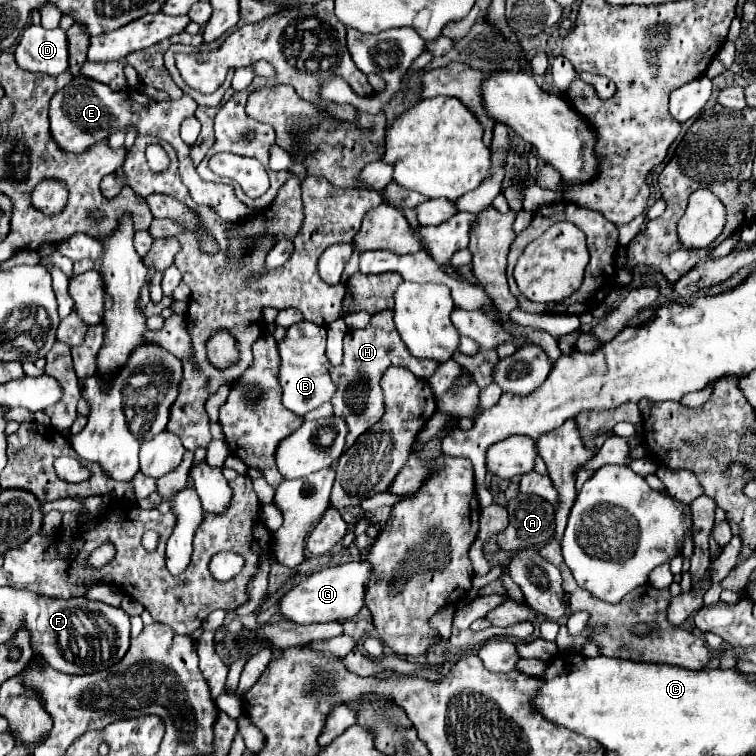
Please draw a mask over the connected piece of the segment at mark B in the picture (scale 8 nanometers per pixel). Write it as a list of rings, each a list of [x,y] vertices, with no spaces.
[[[302,321],[290,327],[286,339],[278,343],[280,359],[282,359],[282,367],[280,367],[282,403],[286,409],[290,409],[300,417],[316,409],[320,403],[330,401],[336,389],[328,375],[330,363],[324,355],[324,347],[326,347],[326,327],[318,327],[316,323],[308,323],[308,321]]]

